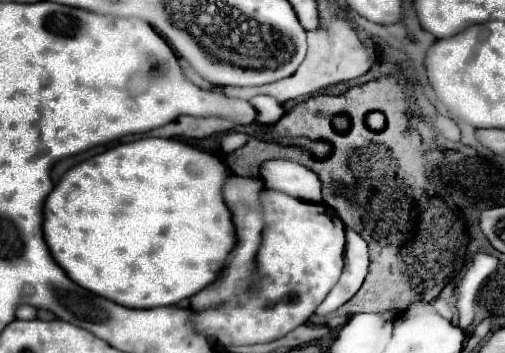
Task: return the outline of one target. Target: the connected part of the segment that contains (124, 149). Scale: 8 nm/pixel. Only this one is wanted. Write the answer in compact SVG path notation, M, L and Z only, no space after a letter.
M139 139L139 141L115 145L109 151L103 151L103 153L91 157L89 161L83 161L83 163L75 165L73 169L69 169L61 177L61 181L55 185L55 189L49 193L49 197L45 201L43 233L45 233L47 247L51 249L51 257L55 257L55 263L79 287L83 287L95 295L101 295L109 301L115 301L123 307L133 307L133 309L165 307L165 305L175 305L181 299L193 297L203 287L207 287L211 281L215 281L217 273L223 269L225 259L235 245L235 227L231 225L231 213L221 197L221 187L227 177L229 177L229 171L223 167L223 163L213 153L201 151L201 149L191 147L177 139Z

